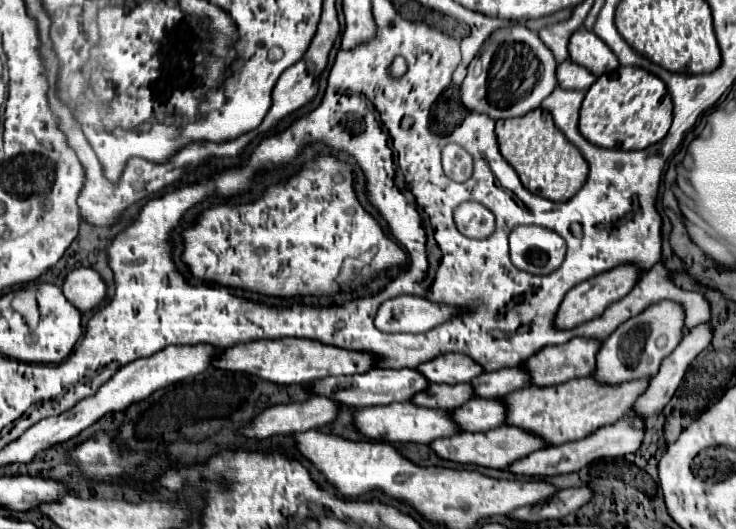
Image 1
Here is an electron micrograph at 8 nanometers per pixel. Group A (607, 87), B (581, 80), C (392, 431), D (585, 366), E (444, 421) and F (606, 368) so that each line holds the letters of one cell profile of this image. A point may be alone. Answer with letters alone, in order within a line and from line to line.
A
B
C E
D
F

